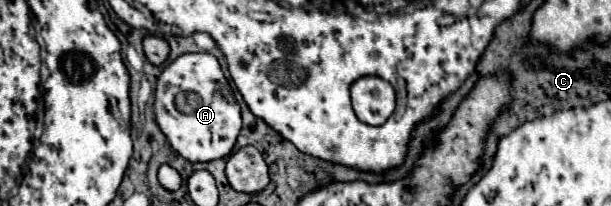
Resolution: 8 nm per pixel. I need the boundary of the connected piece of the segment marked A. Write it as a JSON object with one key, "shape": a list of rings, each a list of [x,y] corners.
{"shape":[[[184,53],[162,71],[156,87],[154,115],[172,149],[192,163],[226,157],[242,128],[240,105],[218,59],[210,53]]]}

